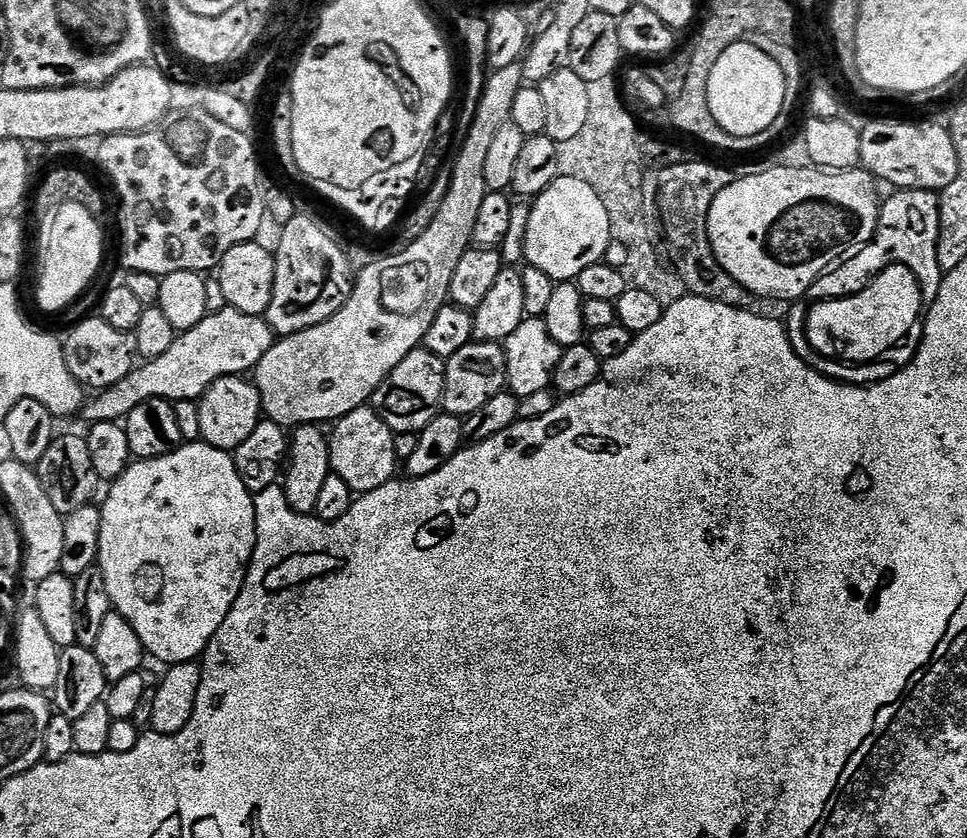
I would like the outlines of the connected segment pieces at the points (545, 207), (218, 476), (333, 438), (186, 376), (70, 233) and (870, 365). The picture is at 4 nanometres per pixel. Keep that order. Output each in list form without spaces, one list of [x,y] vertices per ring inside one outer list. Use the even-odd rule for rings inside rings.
[[[561,175],[546,191],[535,197],[530,214],[530,226],[526,226],[524,260],[527,267],[543,270],[545,274],[550,274],[552,280],[572,282],[578,274],[582,274],[582,270],[586,270],[586,266],[594,266],[603,261],[612,241],[610,216],[591,186],[578,178]]]
[[[185,442],[178,450],[166,454],[162,458],[136,460],[128,465],[120,477],[111,481],[108,497],[104,504],[99,505],[102,514],[102,534],[100,535],[100,559],[98,567],[102,570],[102,578],[106,578],[106,590],[110,594],[112,607],[130,626],[134,626],[134,634],[142,642],[145,653],[156,660],[161,660],[164,666],[174,664],[190,664],[199,661],[208,648],[210,638],[218,634],[218,626],[226,622],[226,614],[234,606],[238,594],[244,585],[248,573],[248,564],[252,561],[254,546],[256,545],[256,505],[253,493],[246,490],[242,478],[238,478],[236,461],[229,453],[203,442]]]
[[[365,406],[354,410],[335,421],[333,428],[336,429],[330,432],[328,441],[332,472],[346,481],[353,494],[378,490],[378,486],[390,482],[397,475],[398,461],[394,450],[396,433],[386,426],[386,422],[382,422],[375,408]]]
[[[227,307],[220,312],[209,312],[198,326],[177,335],[174,346],[153,360],[145,360],[132,369],[122,382],[109,388],[99,389],[96,396],[87,401],[82,409],[82,416],[93,425],[104,421],[123,421],[124,417],[150,398],[163,400],[199,401],[205,390],[224,376],[244,376],[251,373],[258,362],[270,350],[274,343],[272,327],[264,316],[242,314]]]
[[[63,204],[47,217],[48,225],[40,236],[40,281],[36,284],[36,304],[44,312],[60,312],[68,308],[88,288],[104,260],[104,232],[100,220],[77,204]]]
[[[892,262],[883,267],[866,290],[856,291],[854,294],[844,294],[830,300],[816,300],[809,307],[810,318],[802,318],[802,340],[806,342],[808,352],[812,358],[818,356],[824,362],[838,364],[842,372],[870,372],[870,384],[877,384],[879,380],[890,378],[891,374],[884,370],[884,366],[894,366],[894,371],[900,372],[914,358],[920,340],[924,336],[924,318],[926,315],[926,299],[924,300],[925,285],[921,284],[920,276],[914,268],[898,266]]]

